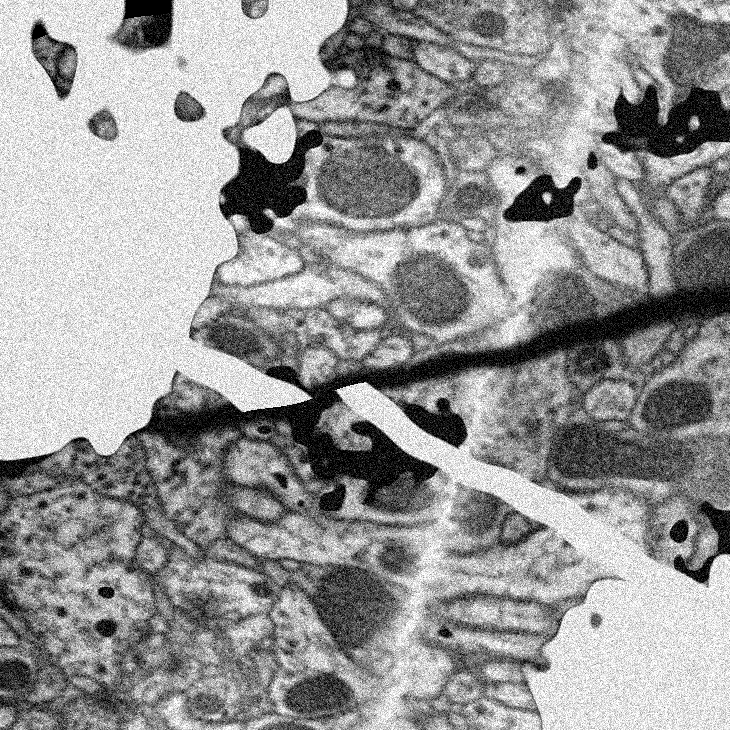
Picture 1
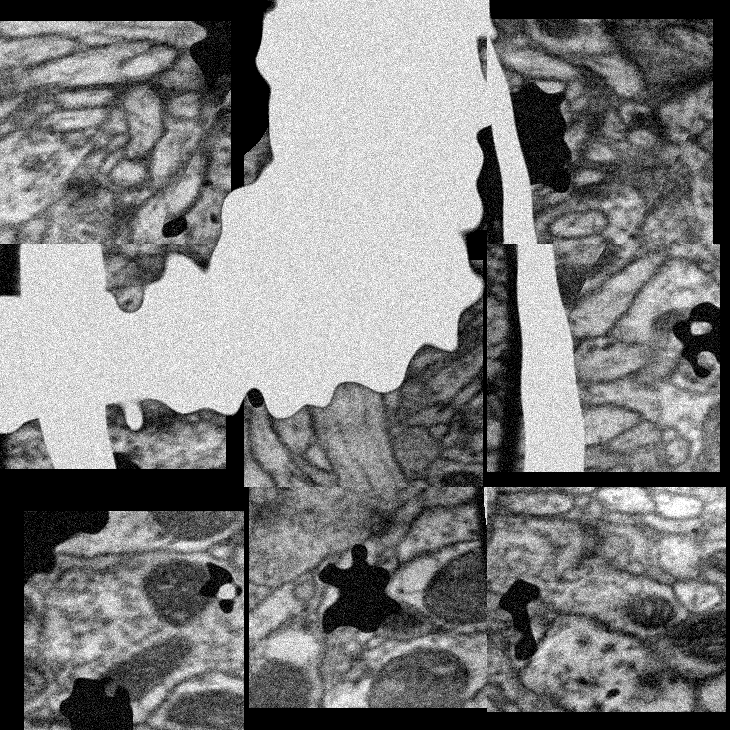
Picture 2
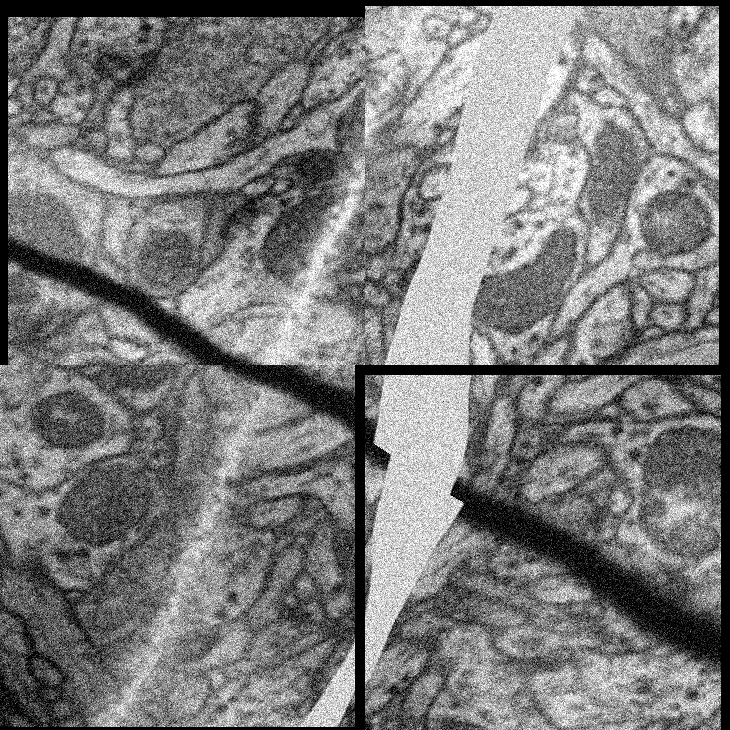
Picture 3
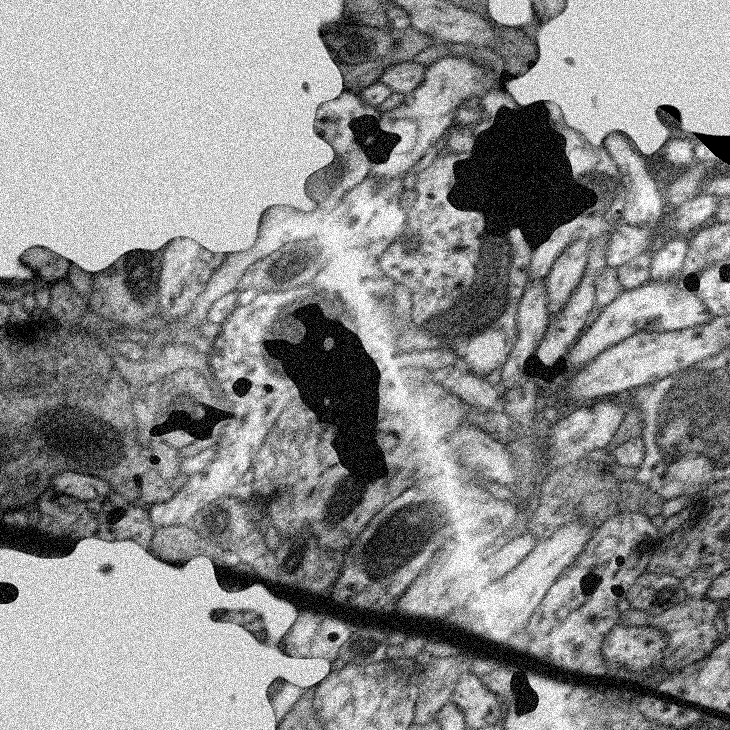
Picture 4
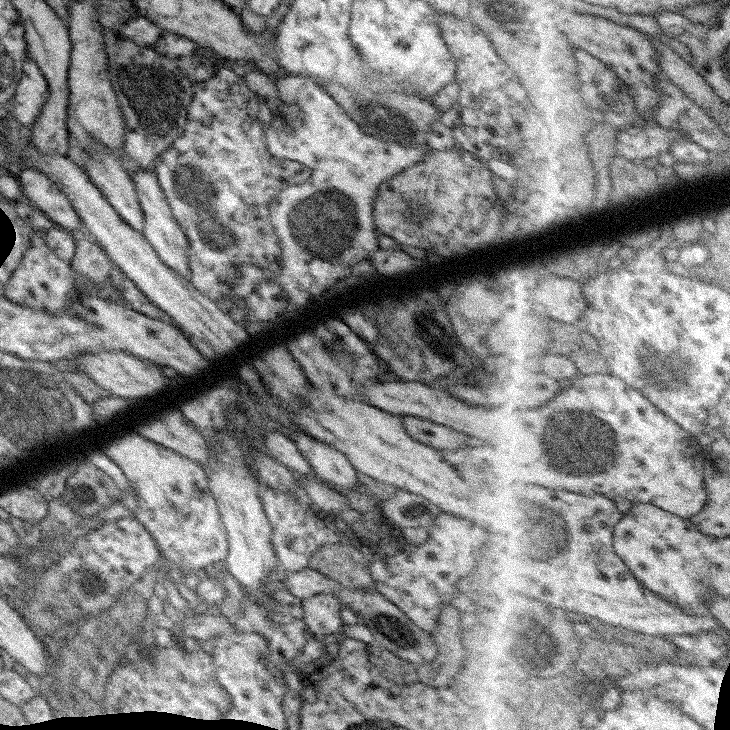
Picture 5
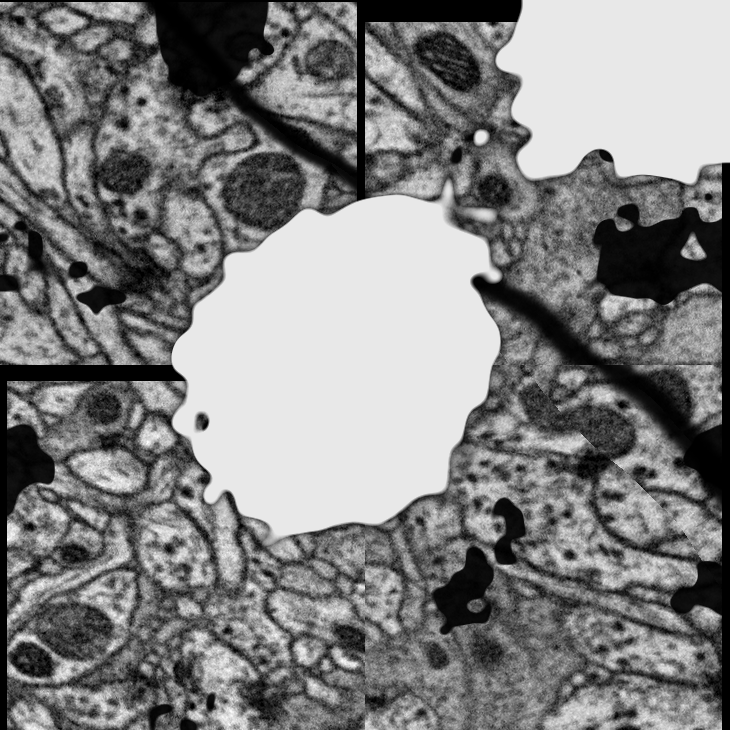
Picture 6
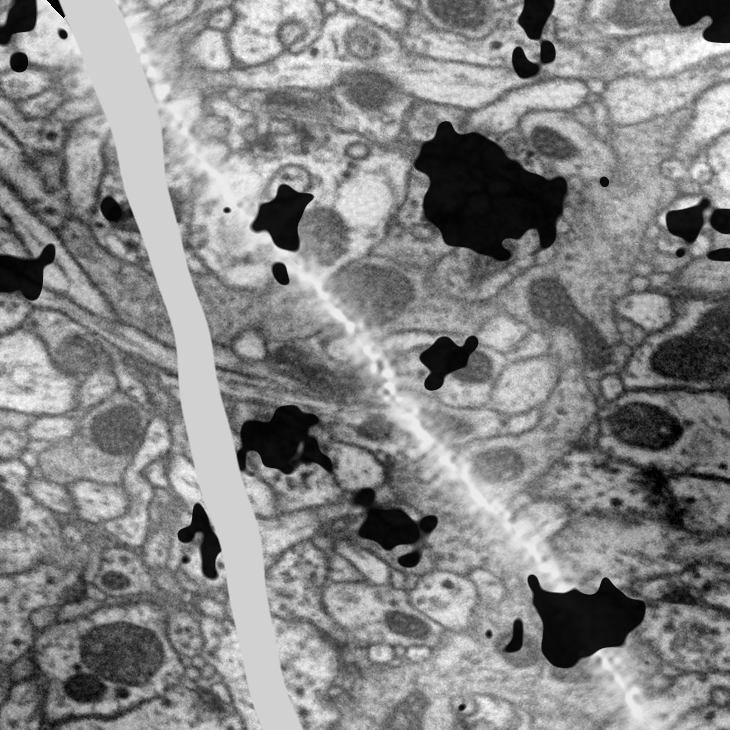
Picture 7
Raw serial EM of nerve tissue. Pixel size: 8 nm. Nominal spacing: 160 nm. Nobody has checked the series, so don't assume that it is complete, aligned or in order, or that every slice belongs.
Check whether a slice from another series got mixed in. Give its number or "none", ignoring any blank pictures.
none

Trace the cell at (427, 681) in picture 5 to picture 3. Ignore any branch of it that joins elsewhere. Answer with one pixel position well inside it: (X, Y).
(190, 694)

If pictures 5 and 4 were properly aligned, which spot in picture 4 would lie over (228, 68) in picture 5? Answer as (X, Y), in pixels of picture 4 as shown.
(443, 143)

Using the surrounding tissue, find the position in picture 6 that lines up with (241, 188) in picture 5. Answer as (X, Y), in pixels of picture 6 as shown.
(182, 167)

